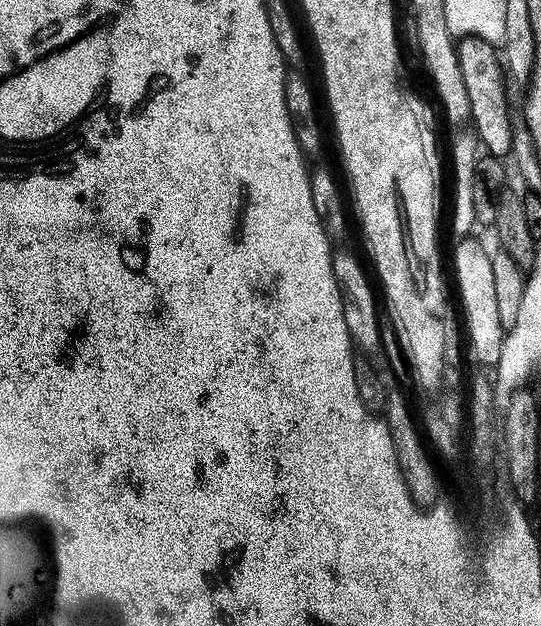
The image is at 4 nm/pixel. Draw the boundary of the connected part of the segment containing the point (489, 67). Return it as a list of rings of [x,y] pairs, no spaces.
[[[466,36],[455,43],[458,56],[458,68],[462,68],[462,80],[466,83],[468,97],[468,117],[473,126],[479,145],[489,155],[501,160],[512,153],[512,114],[508,111],[508,90],[504,87],[506,70],[501,55],[491,42],[482,40],[482,36]]]

